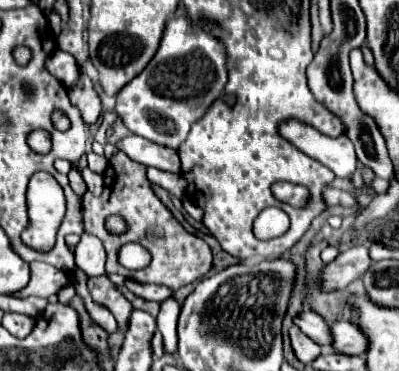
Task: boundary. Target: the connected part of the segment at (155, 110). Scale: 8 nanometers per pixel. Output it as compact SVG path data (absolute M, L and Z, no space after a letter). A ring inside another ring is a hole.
M176 17L166 21L156 57L152 57L146 69L116 95L116 113L134 135L178 149L190 125L204 115L206 107L216 97L220 97L224 83L226 57L222 43L202 29L192 27L186 17Z

